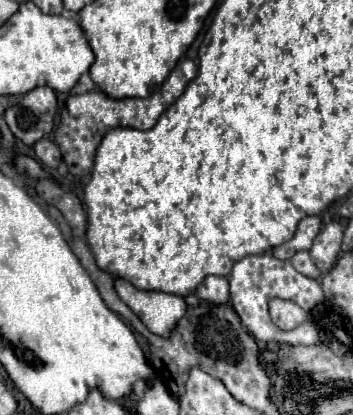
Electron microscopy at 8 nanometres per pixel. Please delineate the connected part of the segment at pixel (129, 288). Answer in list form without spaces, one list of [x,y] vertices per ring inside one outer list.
[[[116,278],[116,292],[140,316],[140,320],[144,320],[152,332],[160,332],[160,336],[164,336],[164,332],[168,332],[180,316],[184,316],[186,302],[182,296],[156,290],[138,290],[124,278]]]

